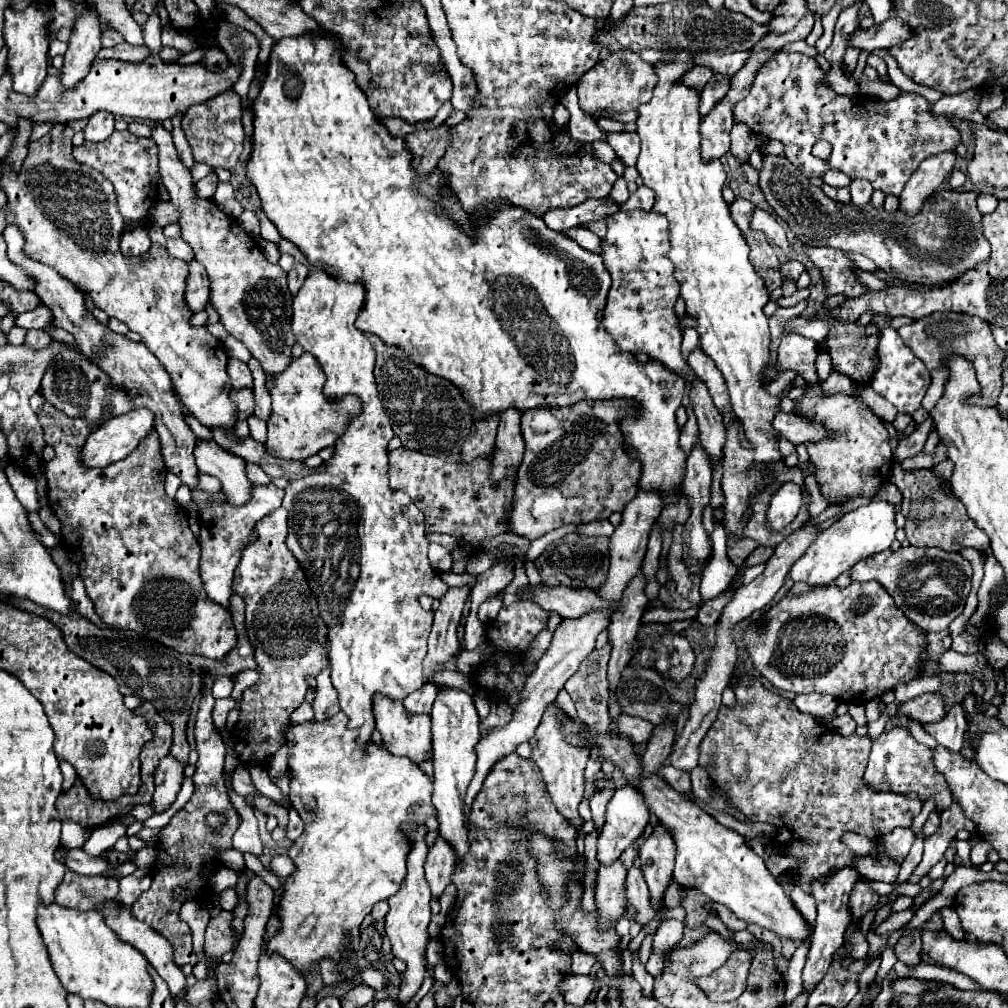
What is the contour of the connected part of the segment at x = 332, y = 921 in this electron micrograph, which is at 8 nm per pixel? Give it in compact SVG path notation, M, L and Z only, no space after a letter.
M340 712L324 722L290 722L288 732L284 734L288 744L288 766L292 770L288 798L304 822L304 834L288 850L296 870L284 882L284 890L276 906L276 914L280 914L280 930L268 942L266 952L276 952L278 956L292 962L300 974L308 974L324 958L336 960L339 965L344 945L350 946L356 967L340 970L340 982L336 986L352 984L352 980L360 974L364 984L374 990L382 990L390 986L390 980L376 968L358 966L360 924L376 902L386 900L400 890L400 884L406 876L408 840L398 830L400 822L418 822L420 818L434 816L436 808L432 806L432 780L426 778L418 764L410 762L408 758L392 756L384 746L376 746L372 742L368 752L358 750L358 730L350 730L346 724L348 718L344 712Z

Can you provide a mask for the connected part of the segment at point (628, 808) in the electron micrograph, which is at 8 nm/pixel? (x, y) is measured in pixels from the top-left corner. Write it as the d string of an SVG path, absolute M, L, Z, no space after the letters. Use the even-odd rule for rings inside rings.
M622 786L614 792L606 810L606 824L598 836L596 860L602 866L612 864L620 854L634 844L644 832L650 820L650 812L644 798L632 786Z

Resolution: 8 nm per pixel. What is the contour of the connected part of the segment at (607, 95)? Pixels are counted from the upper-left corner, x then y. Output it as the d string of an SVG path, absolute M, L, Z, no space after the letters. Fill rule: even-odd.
M622 50L616 54L602 56L602 60L580 78L576 90L578 90L580 108L586 116L608 118L616 112L636 110L640 104L650 102L654 86L656 86L656 72L652 70L652 64L644 62L634 52Z

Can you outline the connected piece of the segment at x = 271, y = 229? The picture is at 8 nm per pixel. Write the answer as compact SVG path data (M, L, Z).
M258 210L258 218L260 218L260 222L262 222L262 238L264 238L266 242L278 244L278 242L280 242L280 234L276 232L276 226L264 216L262 210Z

